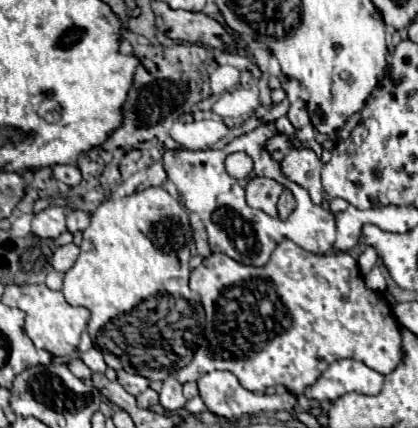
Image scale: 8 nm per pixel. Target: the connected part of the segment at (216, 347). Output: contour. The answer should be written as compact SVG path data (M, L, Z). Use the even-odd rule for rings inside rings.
M284 241L274 249L268 265L264 267L238 265L224 253L212 253L190 273L190 289L198 291L202 299L210 349L208 353L196 353L188 367L176 371L176 379L180 383L198 381L204 373L214 369L226 369L234 373L248 391L264 393L266 387L284 385L290 393L302 395L302 389L312 385L332 361L350 357L366 363L382 375L388 375L402 359L400 327L390 304L380 295L383 293L366 291L358 263L348 253L338 251L336 255L316 255L304 251L292 241Z

